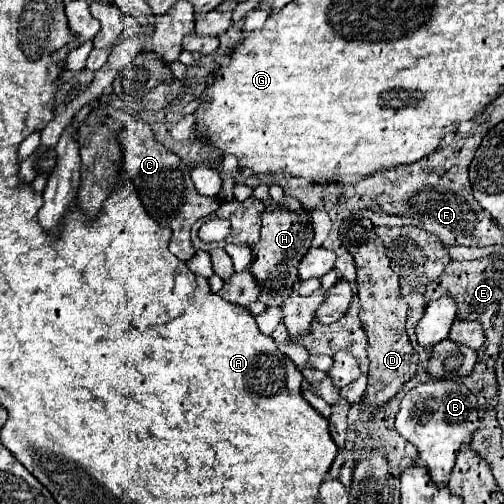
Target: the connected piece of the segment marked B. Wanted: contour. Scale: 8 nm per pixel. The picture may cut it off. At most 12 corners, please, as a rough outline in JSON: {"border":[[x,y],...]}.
{"border":[[456,380],[418,384],[396,430],[444,484],[478,430],[476,396]]}

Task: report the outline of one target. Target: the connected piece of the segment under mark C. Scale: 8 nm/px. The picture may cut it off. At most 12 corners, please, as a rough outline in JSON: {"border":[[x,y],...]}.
{"border":[[142,120],[120,132],[128,180],[188,262],[190,228],[218,210]]}

